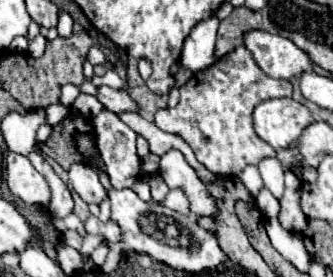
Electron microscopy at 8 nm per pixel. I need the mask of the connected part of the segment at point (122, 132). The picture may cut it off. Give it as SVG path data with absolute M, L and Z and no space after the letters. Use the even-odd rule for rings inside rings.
M108 109L100 111L92 119L92 125L96 135L96 147L100 151L100 157L104 159L110 183L114 187L132 187L140 159L136 153L136 133L126 127L126 123L122 123L116 113ZM128 167L132 169L128 171Z

